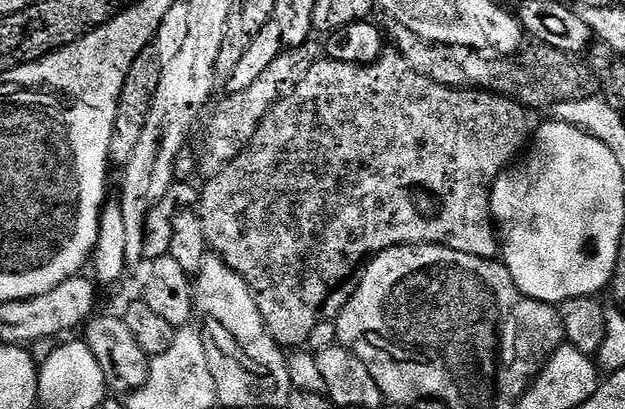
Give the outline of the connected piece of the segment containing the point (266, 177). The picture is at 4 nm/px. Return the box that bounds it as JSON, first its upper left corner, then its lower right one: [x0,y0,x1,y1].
[197,52,533,348]

